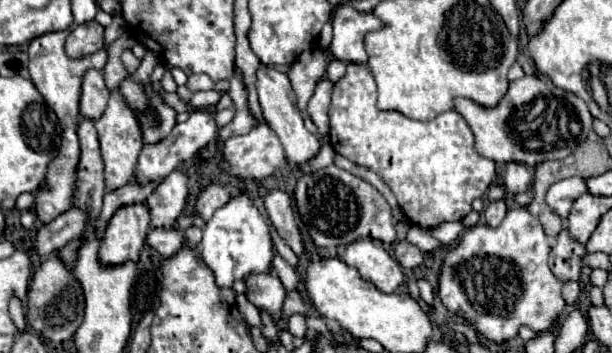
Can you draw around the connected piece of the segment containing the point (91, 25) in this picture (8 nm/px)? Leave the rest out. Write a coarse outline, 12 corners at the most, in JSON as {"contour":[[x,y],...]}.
{"contour":[[92,20],[72,28],[68,58],[84,58],[104,46],[104,28]]}

